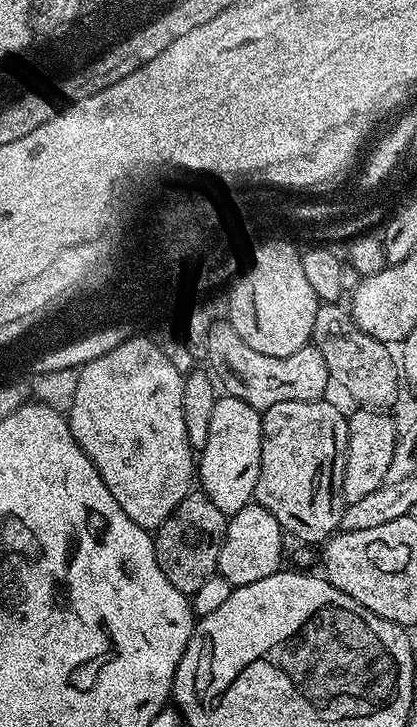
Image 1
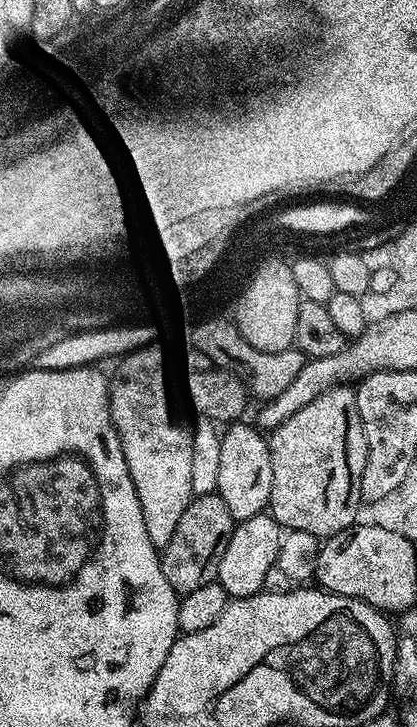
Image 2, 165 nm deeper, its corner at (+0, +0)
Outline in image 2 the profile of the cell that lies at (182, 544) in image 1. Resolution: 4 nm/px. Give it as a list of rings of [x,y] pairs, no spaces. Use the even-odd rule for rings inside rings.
[[[216,493],[197,496],[182,510],[182,519],[178,521],[170,542],[160,552],[162,574],[166,574],[166,582],[178,594],[201,589],[207,583],[216,580],[218,566],[222,562],[222,554],[226,554],[226,546],[230,542],[230,534],[234,521],[230,510],[226,510],[226,502]]]

